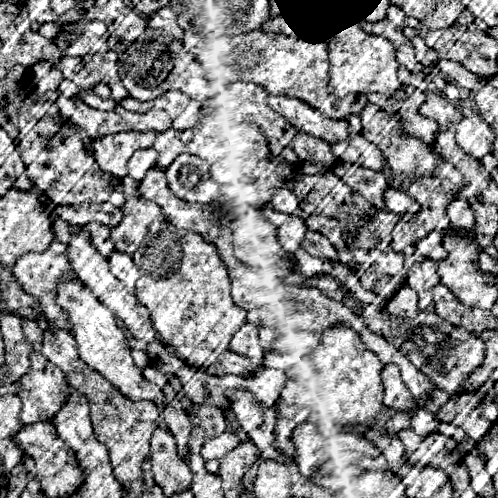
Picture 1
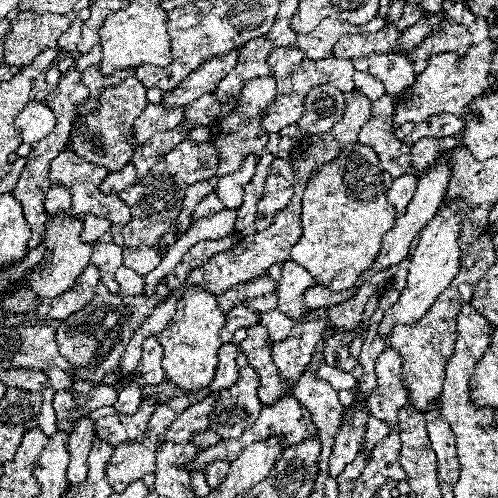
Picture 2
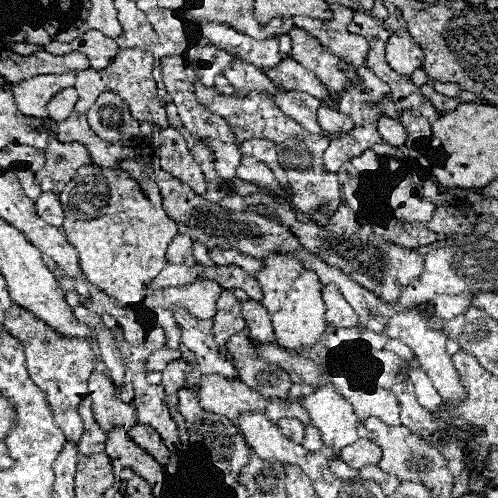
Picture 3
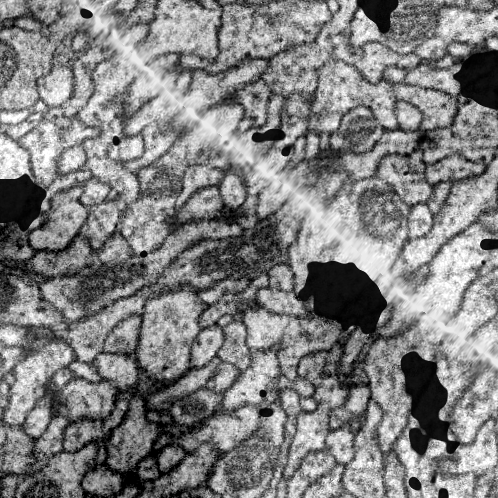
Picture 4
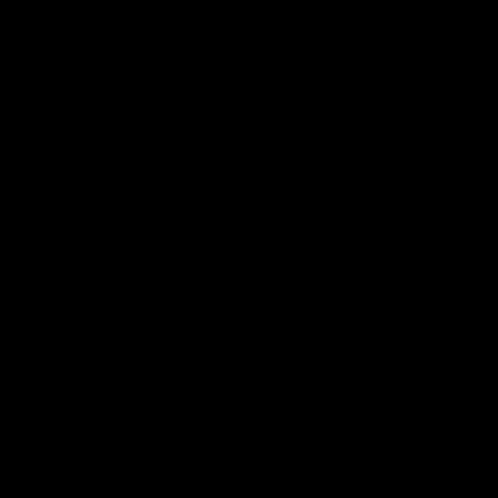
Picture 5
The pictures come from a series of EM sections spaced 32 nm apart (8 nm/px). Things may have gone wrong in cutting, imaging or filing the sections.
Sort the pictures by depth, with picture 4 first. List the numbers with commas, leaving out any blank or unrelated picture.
4, 3, 1, 2

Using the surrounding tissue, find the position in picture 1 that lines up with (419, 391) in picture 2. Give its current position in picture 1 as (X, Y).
(138, 472)

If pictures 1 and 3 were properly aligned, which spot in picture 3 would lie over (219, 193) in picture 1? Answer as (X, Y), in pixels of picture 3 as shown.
(139, 131)

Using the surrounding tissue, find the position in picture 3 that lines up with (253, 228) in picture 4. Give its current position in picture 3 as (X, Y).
(208, 199)

